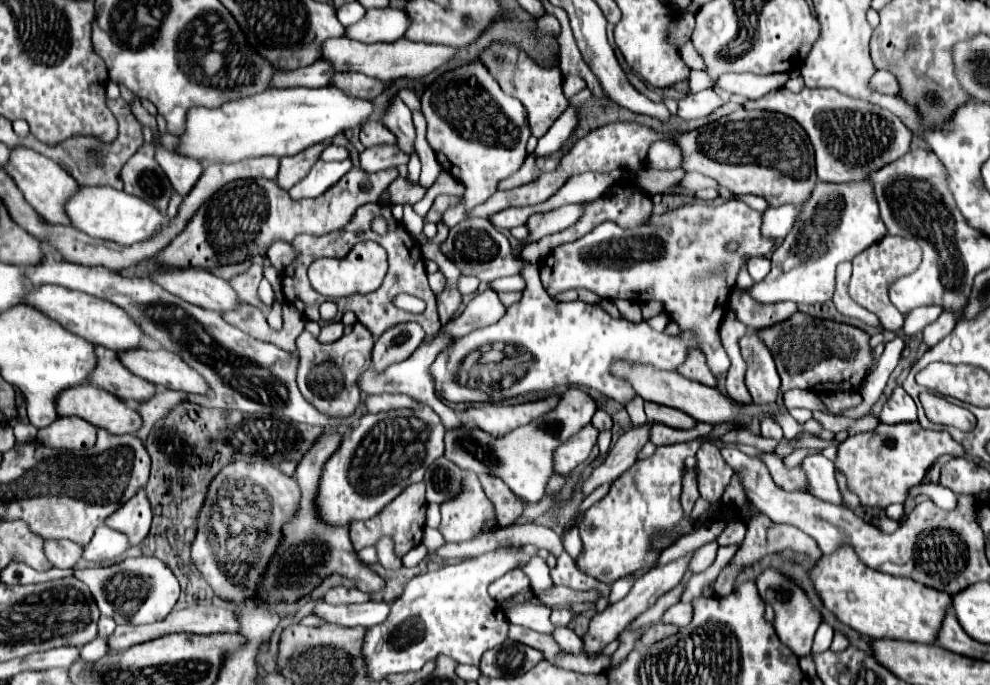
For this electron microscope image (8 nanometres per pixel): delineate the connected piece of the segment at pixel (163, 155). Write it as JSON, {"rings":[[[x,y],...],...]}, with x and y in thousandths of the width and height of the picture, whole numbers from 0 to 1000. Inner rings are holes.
{"rings":[[[160,215],[160,238],[166,247],[168,258],[172,261],[176,279],[184,288],[188,288],[192,282],[192,276],[196,273],[196,267],[200,264],[200,258],[206,250],[206,241],[200,235],[192,235],[188,229],[180,229],[164,215]]]}

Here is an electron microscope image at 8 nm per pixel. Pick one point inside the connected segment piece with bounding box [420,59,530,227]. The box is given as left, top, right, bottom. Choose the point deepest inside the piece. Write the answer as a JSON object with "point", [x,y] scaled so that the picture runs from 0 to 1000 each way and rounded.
{"point":[479,187]}

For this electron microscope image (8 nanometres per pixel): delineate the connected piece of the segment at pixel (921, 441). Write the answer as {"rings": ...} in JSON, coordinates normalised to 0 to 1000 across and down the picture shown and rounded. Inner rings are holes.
{"rings":[[[927,615],[895,620],[889,618],[881,632],[865,632],[846,653],[844,682],[855,693],[859,717],[867,720],[869,734],[875,740],[895,743],[901,734],[913,734],[919,714],[925,711],[937,682],[952,664],[974,667],[968,650],[956,629],[933,626]]]}

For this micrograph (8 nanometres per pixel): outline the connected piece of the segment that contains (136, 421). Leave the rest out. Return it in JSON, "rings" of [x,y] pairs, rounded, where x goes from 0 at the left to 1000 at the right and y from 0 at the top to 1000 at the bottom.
{"rings":[[[85,559],[85,562],[75,562],[73,568],[65,568],[59,574],[59,582],[57,582],[57,597],[59,597],[59,606],[65,609],[65,606],[77,606],[89,618],[93,618],[95,623],[103,623],[115,635],[125,635],[125,632],[137,632],[141,626],[141,609],[135,597],[129,597],[119,580],[115,580],[113,574],[105,571],[105,568],[99,568],[91,559]]]}

